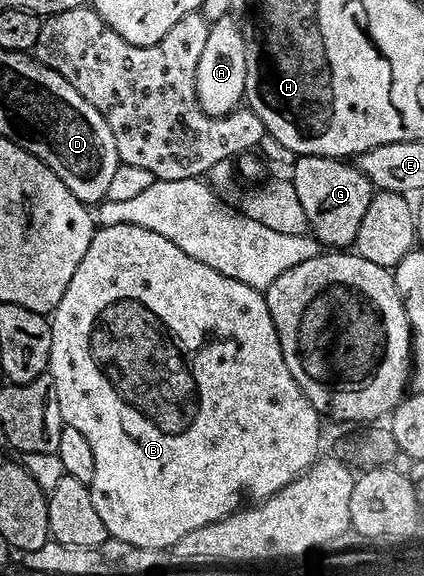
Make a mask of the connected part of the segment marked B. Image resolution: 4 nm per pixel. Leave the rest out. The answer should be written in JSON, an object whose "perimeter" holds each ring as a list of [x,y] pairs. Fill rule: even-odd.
{"perimeter":[[[110,225],[93,230],[90,249],[86,249],[86,257],[78,261],[78,269],[74,269],[74,277],[70,277],[70,285],[66,285],[66,293],[62,293],[62,301],[50,312],[50,326],[52,336],[50,337],[50,357],[48,358],[47,374],[52,376],[54,389],[58,393],[58,409],[62,409],[62,417],[67,426],[78,429],[86,441],[90,441],[90,449],[94,449],[94,477],[90,484],[94,509],[98,509],[98,517],[102,517],[102,525],[106,525],[109,536],[118,541],[129,542],[132,546],[140,546],[142,549],[162,549],[173,547],[176,541],[211,522],[226,518],[233,511],[239,511],[245,505],[255,504],[257,501],[269,499],[278,489],[282,489],[290,481],[294,481],[303,471],[307,471],[313,463],[317,462],[320,451],[320,422],[322,416],[319,411],[310,405],[306,393],[294,381],[290,369],[286,369],[286,361],[282,357],[282,345],[278,341],[278,333],[274,329],[274,321],[270,317],[268,302],[257,288],[250,285],[242,285],[242,281],[234,281],[234,277],[226,277],[218,273],[218,269],[210,269],[210,265],[202,265],[202,261],[194,261],[174,241],[166,241],[162,233],[154,233],[150,229],[142,229],[142,225]]]}

